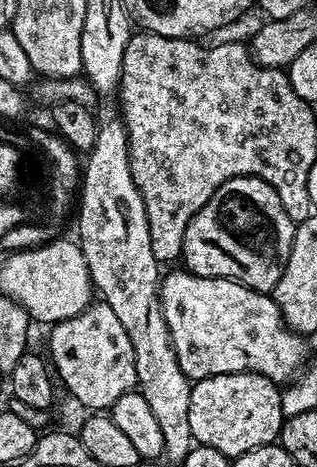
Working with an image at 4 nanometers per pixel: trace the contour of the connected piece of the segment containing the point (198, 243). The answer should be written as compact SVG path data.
M249 176L225 180L213 192L209 204L189 220L182 265L197 276L228 278L254 290L274 291L285 272L296 225L289 212L285 212L281 196L265 180Z

